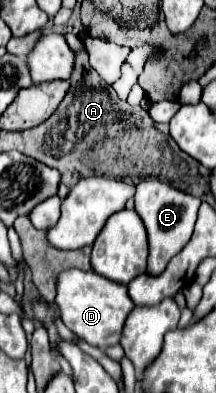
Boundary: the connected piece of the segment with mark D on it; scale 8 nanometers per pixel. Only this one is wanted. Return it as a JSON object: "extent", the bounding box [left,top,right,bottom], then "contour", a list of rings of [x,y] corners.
{"extent":[55,268,133,350],"contour":[[[71,268],[71,270],[63,270],[57,276],[55,288],[57,288],[55,304],[59,308],[59,316],[71,332],[75,332],[87,344],[97,346],[101,350],[119,344],[119,330],[123,328],[127,314],[133,310],[133,302],[127,294],[125,284],[111,282],[95,272]]]}

